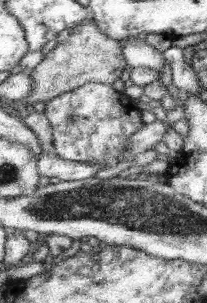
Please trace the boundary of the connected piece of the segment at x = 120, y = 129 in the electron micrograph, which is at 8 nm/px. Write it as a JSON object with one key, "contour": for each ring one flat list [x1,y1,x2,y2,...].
{"contour":[[88,83,46,104,44,112,53,125,55,154,66,161,108,168,128,161,128,142,146,125,137,101,104,83]]}

